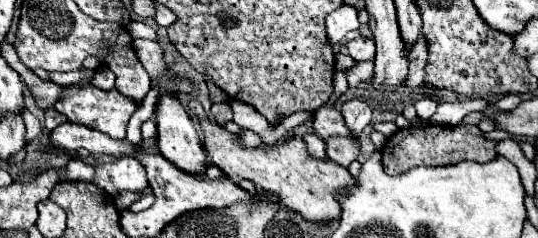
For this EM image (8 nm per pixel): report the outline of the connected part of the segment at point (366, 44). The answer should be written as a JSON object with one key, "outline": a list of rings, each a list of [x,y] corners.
{"outline":[[[356,37],[352,41],[348,41],[348,51],[350,51],[350,57],[354,61],[368,61],[368,59],[374,59],[374,41],[372,39],[366,39],[366,37]]]}

